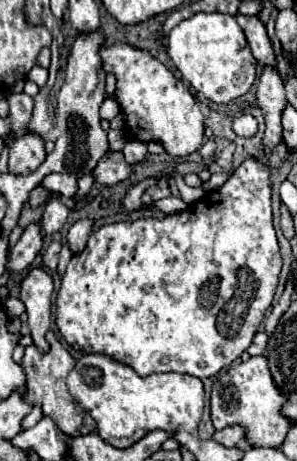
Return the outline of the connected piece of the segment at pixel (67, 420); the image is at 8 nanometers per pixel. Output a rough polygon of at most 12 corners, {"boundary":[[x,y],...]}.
{"boundary":[[46,334],[50,352],[28,346],[24,400],[72,438],[84,410],[64,382],[74,358]]}

